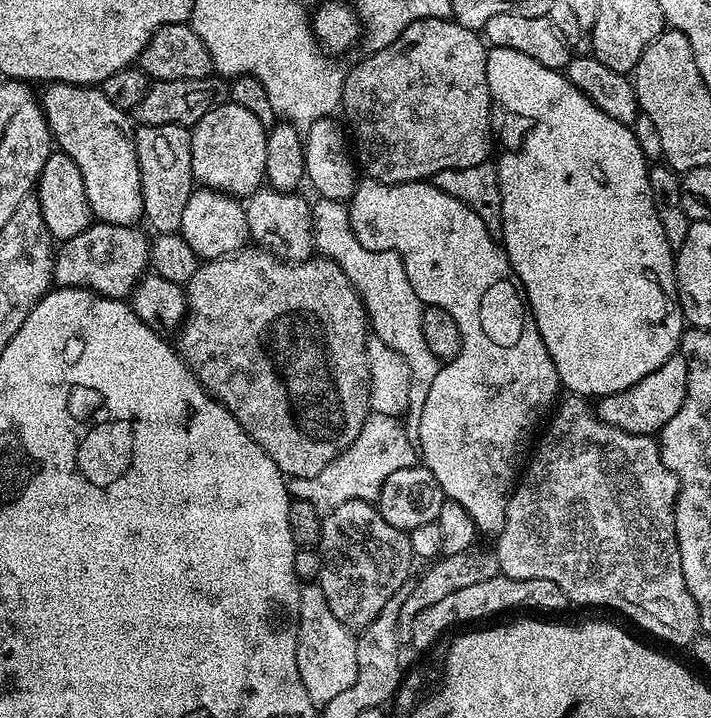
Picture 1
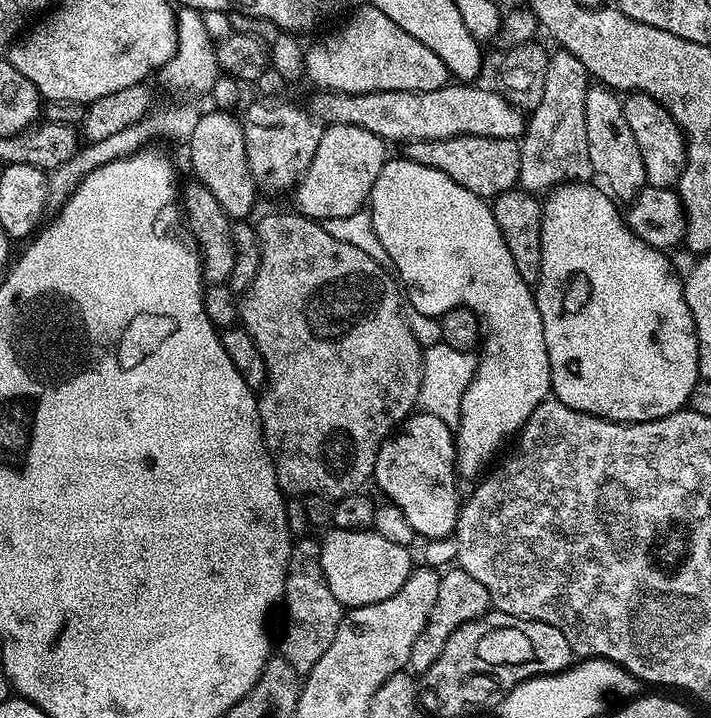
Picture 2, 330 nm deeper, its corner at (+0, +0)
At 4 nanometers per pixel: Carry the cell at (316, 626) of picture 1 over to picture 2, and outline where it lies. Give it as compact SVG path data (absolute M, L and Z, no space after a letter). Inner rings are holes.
M297 539L292 546L282 601L282 609L284 608L285 614L288 615L288 625L284 628L284 641L278 644L279 655L301 674L308 673L314 662L318 662L318 658L326 654L330 642L334 642L334 634L338 634L342 615L342 607L327 585L326 576L320 565L321 541L310 539Z

